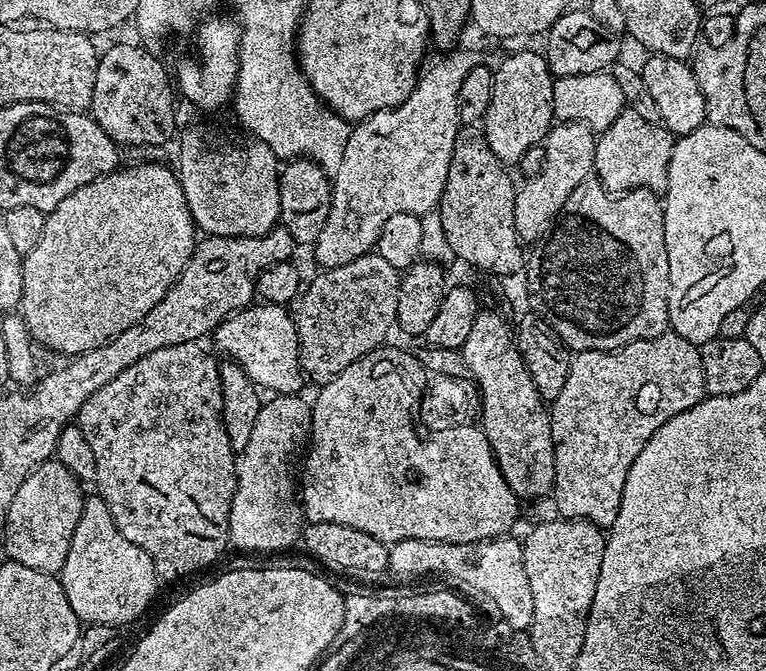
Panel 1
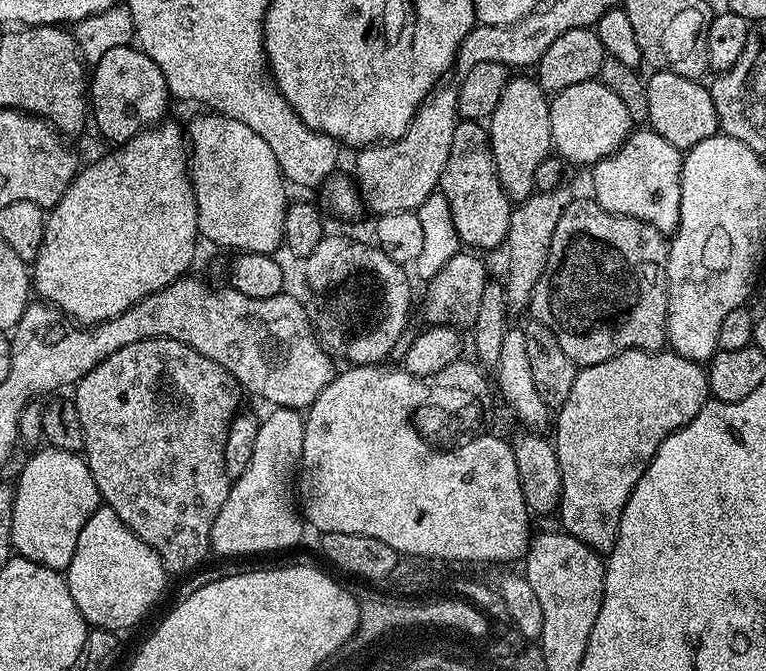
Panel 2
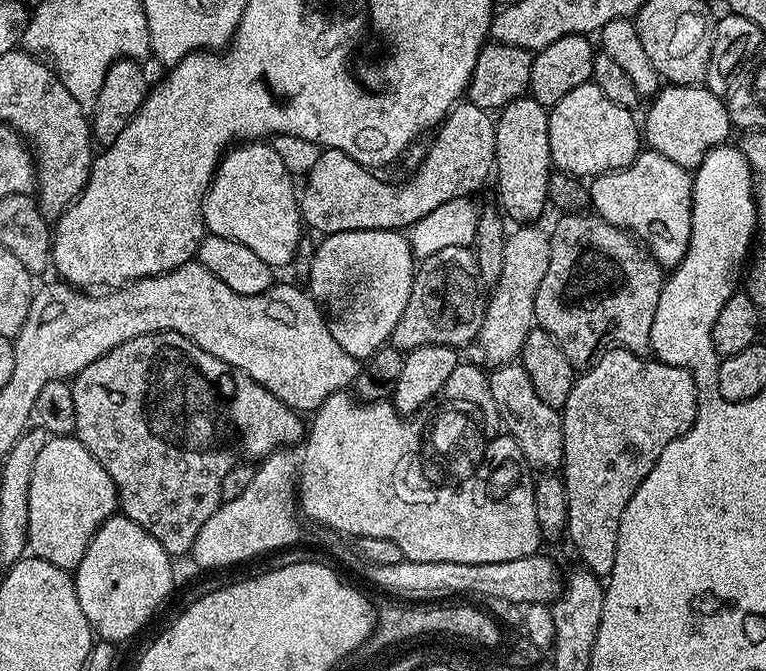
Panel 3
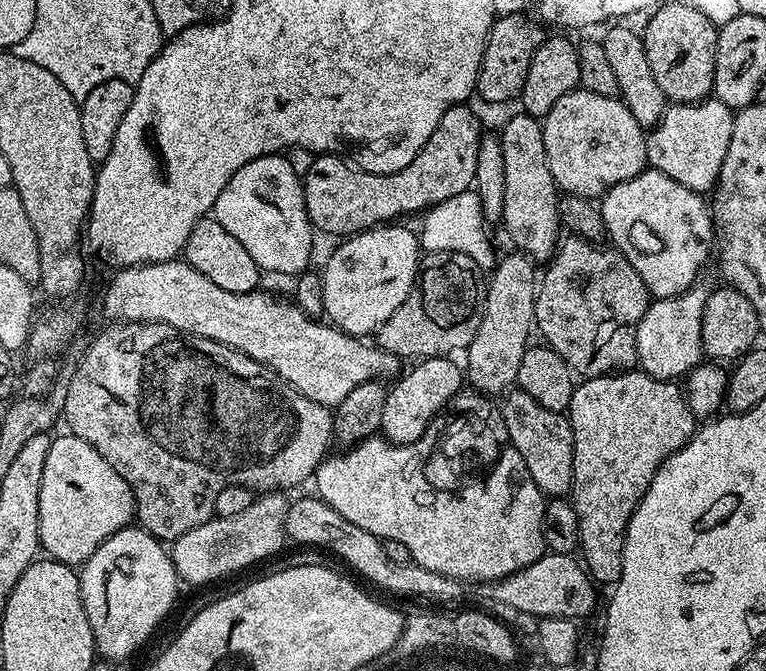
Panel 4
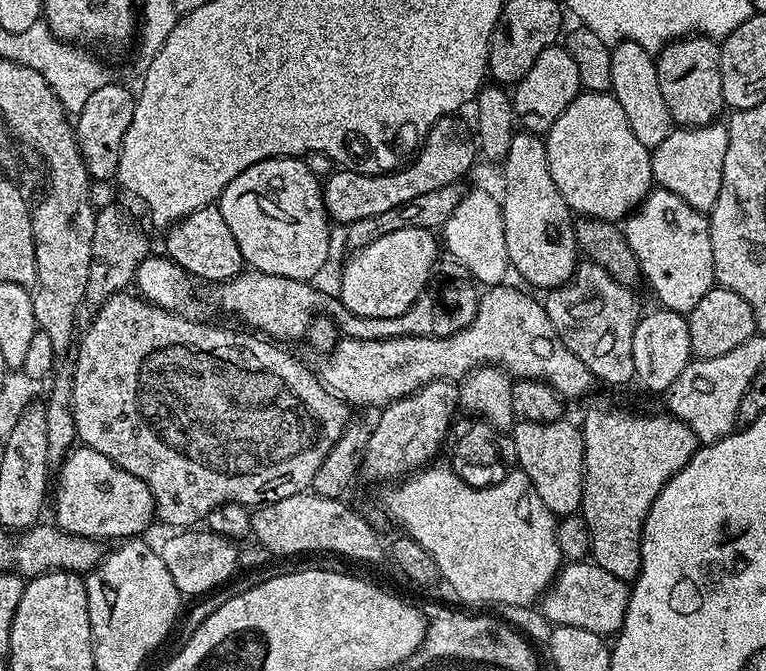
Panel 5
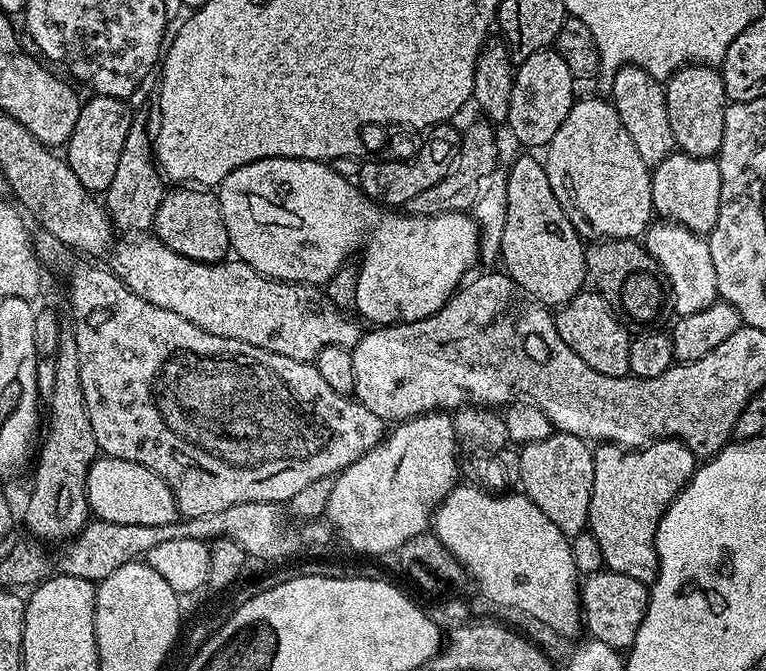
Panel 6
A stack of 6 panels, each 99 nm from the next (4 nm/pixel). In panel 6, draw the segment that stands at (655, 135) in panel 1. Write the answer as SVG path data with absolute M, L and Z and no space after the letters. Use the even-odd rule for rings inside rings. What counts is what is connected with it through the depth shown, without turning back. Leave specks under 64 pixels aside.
M656 222L649 227L642 243L652 257L660 263L664 273L670 304L676 307L677 317L698 314L718 299L718 274L714 274L714 261L710 258L710 246L699 232L691 232L686 226L671 222Z

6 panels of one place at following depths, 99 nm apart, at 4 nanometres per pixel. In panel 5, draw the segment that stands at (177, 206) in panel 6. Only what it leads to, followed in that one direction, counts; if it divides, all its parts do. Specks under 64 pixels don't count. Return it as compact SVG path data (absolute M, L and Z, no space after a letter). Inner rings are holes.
M219 207L194 210L194 214L184 216L171 225L166 235L163 251L168 259L197 281L212 280L213 285L223 284L225 280L233 280L239 272L245 271L238 242L234 242L234 234L230 234L230 226L226 226L226 218L222 218Z

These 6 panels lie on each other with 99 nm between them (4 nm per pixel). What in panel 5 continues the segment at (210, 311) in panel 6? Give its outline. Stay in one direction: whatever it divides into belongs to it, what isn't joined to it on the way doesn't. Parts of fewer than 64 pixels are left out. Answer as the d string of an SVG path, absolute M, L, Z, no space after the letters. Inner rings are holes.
M255 270L239 272L233 280L225 280L223 284L215 285L214 291L216 291L216 304L222 311L237 316L242 323L249 324L249 326L244 326L276 342L288 342L284 340L303 341L308 335L308 327L321 314L330 317L340 327L341 333L350 340L389 340L399 336L453 336L461 332L466 326L470 326L480 301L480 292L476 281L467 274L459 275L455 276L454 273L448 272L437 284L436 281L429 283L424 293L401 316L394 318L359 316L347 308L335 295L327 296L326 293L319 292L314 286L315 283L295 280L294 278L282 278L278 274L266 274Z

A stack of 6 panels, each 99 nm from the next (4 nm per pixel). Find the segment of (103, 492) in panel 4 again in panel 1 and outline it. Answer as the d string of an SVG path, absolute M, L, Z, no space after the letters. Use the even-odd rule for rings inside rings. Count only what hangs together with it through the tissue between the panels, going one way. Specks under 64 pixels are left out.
M55 458L38 465L26 482L22 482L18 494L14 494L14 502L10 502L10 514L6 514L6 526L2 530L5 557L30 566L30 570L59 574L66 554L70 554L74 526L78 526L78 518L82 518L86 492L80 488L83 488L82 481Z

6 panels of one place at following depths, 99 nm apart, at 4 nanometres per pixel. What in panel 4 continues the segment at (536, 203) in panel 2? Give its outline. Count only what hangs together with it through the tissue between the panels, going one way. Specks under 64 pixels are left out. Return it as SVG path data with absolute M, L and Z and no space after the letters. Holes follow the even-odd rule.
M512 250L509 253L509 256L501 255L491 271L484 293L482 322L466 349L467 383L477 392L493 398L507 393L515 385L518 366L522 363L522 354L530 346L528 335L534 332L536 319L537 265L522 252Z

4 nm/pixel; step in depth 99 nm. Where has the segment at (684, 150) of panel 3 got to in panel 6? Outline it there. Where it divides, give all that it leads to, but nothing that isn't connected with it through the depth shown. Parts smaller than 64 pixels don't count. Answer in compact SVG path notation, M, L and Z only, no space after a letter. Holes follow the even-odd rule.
M674 150L662 163L651 169L652 207L655 215L667 218L671 223L681 224L691 232L707 234L718 222L722 178L720 166L715 159L706 156L688 156Z

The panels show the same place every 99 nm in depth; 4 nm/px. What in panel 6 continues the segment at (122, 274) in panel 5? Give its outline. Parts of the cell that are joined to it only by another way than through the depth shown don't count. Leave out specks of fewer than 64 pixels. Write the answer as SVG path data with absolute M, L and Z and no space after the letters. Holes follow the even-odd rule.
M133 130L126 138L122 158L118 158L114 179L110 181L110 186L102 194L102 203L108 217L112 219L113 229L133 228L133 233L147 233L152 228L165 191L166 184L154 159L154 144L149 133L147 136L140 130Z

